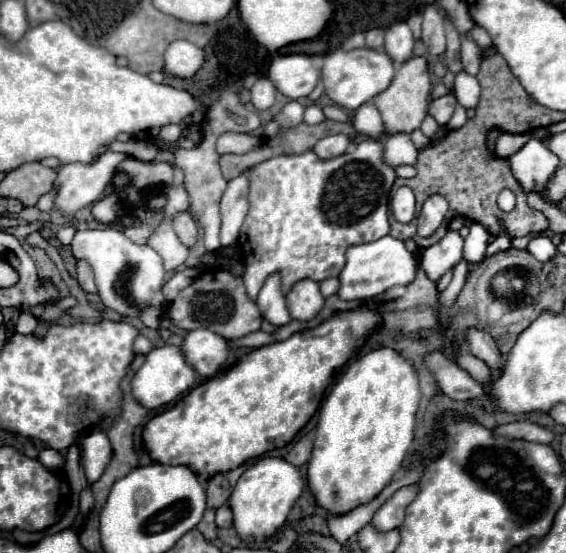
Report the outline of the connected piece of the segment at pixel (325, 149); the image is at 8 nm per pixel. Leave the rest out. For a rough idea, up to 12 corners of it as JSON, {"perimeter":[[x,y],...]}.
{"perimeter":[[345,134],[321,138],[313,146],[319,158],[347,152],[351,138]]}

